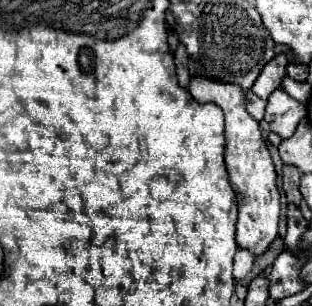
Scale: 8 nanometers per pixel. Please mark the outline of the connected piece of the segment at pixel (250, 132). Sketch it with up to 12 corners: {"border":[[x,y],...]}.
{"border":[[192,77],[226,119],[224,161],[238,201],[236,243],[262,255],[280,193],[240,85]]}

